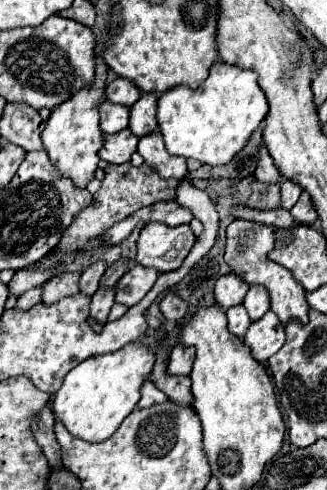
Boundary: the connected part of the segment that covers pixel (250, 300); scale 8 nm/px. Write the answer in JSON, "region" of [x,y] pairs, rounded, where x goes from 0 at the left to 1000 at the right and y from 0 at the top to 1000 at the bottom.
{"region":[[[768,584],[749,612],[743,612],[743,624],[749,624],[749,633],[755,633],[755,641],[774,657],[792,653],[823,633],[823,596],[817,596],[817,588]]]}

